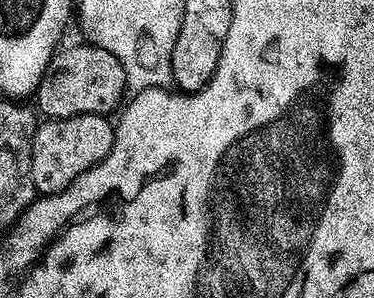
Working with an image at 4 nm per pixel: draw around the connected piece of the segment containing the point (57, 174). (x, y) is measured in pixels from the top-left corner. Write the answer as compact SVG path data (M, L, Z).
M77 115L39 122L32 141L32 181L35 192L44 196L66 191L76 177L104 161L114 144L114 128L115 124L104 115Z

